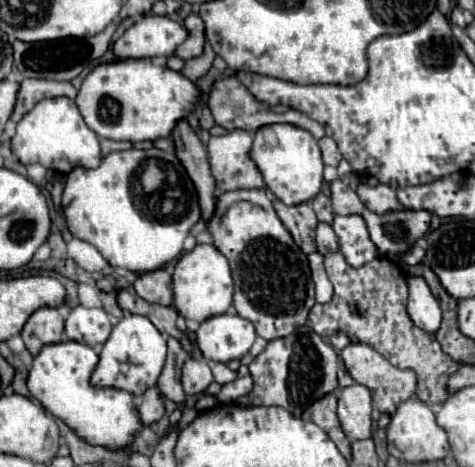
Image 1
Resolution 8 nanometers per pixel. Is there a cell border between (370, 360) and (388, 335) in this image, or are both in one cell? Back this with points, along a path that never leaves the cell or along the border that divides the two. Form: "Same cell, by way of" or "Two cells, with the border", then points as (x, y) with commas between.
Two cells, with the border (350, 342), (372, 345), (373, 349), (381, 353), (391, 365), (399, 369), (412, 369), (417, 376), (414, 396)

